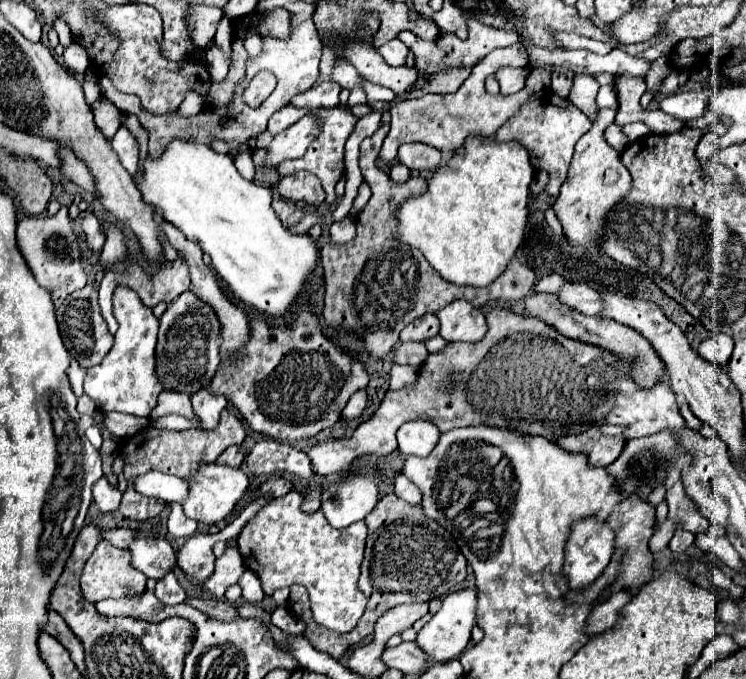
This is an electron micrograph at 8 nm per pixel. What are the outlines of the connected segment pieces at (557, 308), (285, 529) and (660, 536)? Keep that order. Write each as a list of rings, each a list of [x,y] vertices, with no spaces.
[[[535,292],[529,298],[525,298],[525,306],[527,306],[527,316],[537,318],[537,320],[553,326],[563,336],[577,338],[577,340],[583,340],[583,342],[589,342],[589,344],[599,344],[599,346],[613,350],[615,354],[625,354],[625,358],[633,358],[633,362],[635,362],[633,378],[637,378],[637,382],[641,382],[641,386],[651,386],[653,380],[665,378],[665,368],[661,366],[661,360],[657,358],[651,344],[641,334],[633,332],[629,326],[619,324],[611,318],[585,316],[585,314],[565,306],[563,302],[559,302],[559,298],[555,294],[545,294],[545,292]]]
[[[291,490],[261,508],[237,538],[241,556],[245,566],[259,576],[267,596],[279,588],[303,584],[309,592],[313,620],[339,634],[351,632],[367,606],[365,594],[357,588],[367,536],[365,522],[355,522],[349,528],[333,528],[321,508],[307,514],[301,510],[301,502],[303,496]]]
[[[655,532],[655,536],[649,540],[651,552],[661,552],[661,550],[665,550],[667,544],[669,544],[669,540],[671,540],[671,532]]]

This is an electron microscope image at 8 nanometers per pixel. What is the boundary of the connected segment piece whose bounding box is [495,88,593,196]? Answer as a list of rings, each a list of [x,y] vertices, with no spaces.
[[[545,88],[541,94],[535,94],[535,98],[531,98],[525,106],[521,106],[521,110],[509,122],[505,122],[505,126],[501,126],[501,130],[497,130],[495,140],[497,142],[513,140],[513,142],[519,142],[521,146],[525,146],[531,156],[533,166],[537,170],[549,170],[551,180],[545,190],[551,196],[559,196],[561,184],[565,182],[567,172],[569,172],[575,144],[585,132],[589,132],[591,126],[593,126],[593,122],[581,110],[571,106],[561,96],[553,94],[549,88]]]

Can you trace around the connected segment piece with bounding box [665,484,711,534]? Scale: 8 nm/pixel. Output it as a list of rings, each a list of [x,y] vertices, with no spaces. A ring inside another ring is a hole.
[[[675,484],[667,492],[665,500],[669,506],[669,518],[681,522],[683,530],[699,534],[699,532],[707,532],[707,528],[711,526],[711,522],[707,522],[705,516],[697,512],[699,508],[695,506],[695,502],[691,502],[691,498],[685,494],[683,484]]]

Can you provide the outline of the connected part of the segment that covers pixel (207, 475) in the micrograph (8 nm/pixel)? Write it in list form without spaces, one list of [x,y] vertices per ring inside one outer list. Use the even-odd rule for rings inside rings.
[[[217,464],[201,466],[187,480],[191,482],[191,494],[185,500],[183,510],[185,510],[185,514],[189,518],[193,518],[193,520],[197,520],[201,524],[209,524],[209,526],[225,520],[233,512],[233,508],[245,496],[247,488],[249,488],[249,478],[245,476],[243,470],[231,470],[229,466],[217,466]]]

